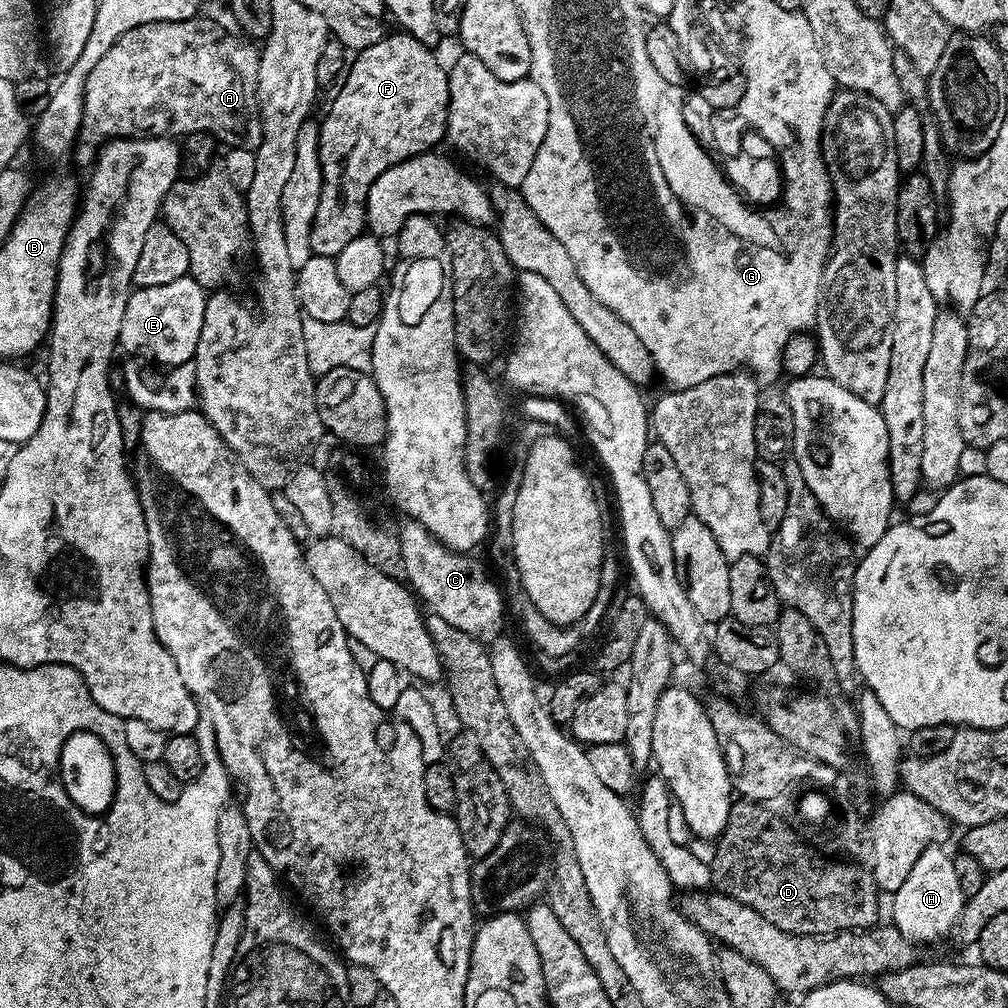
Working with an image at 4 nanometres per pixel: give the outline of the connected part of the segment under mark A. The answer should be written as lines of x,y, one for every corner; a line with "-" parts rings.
201,18
191,20
159,20
158,22
146,22
142,26
134,26
102,54
98,66
90,70
90,74
84,83
84,122
83,131
93,132
96,136
103,138
183,138
191,132
209,132
216,137
221,145
234,148
256,149
262,142
262,126
260,125
260,105
256,94
256,83
258,82
258,66
260,57
255,43
245,42
239,35
227,36
220,28
207,24

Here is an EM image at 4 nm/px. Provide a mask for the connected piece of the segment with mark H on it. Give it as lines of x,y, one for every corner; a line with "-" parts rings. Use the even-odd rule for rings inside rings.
940,846
927,848
914,862
910,874
906,874
906,882
902,882
900,889
891,897
891,923
906,939
920,946
942,939
951,928
953,931
964,909
964,891
954,875
952,856
944,850

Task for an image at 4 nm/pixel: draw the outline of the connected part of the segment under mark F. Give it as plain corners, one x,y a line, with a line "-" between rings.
396,30
396,33
386,34
374,46
364,48
355,53
356,61
349,63
346,68
346,75
339,85
340,93
332,100
332,105
328,108
324,120
319,121
320,125
320,165
322,166
322,194
318,198
318,210
314,214
314,222
310,230
310,250
313,256
335,257
336,253
341,252
354,238
358,238
365,231
366,221
364,218
364,207
366,198
370,194
370,186
390,166
401,164
404,160
409,160
412,156
421,155
429,150
435,149
439,140
445,139
448,131
448,73
445,65
440,65
436,61
436,56
432,53
433,49
429,45
418,42
410,33
403,30

